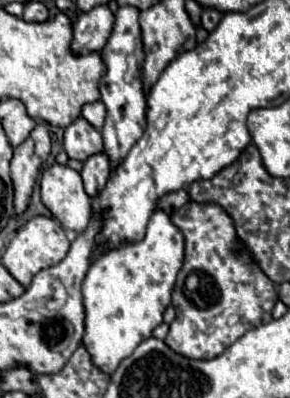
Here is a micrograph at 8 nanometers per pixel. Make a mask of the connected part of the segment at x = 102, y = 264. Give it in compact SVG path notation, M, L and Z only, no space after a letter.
M157 209L147 225L147 233L141 241L123 241L117 247L105 249L91 261L91 267L83 279L83 305L85 305L85 327L87 339L83 339L83 347L89 351L91 361L97 369L111 375L119 363L129 357L139 343L151 337L153 329L163 323L163 311L171 303L171 293L177 281L177 273L183 265L185 239L181 229L171 221L171 217Z

